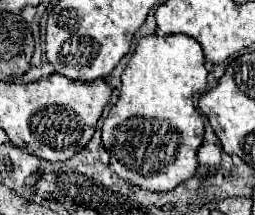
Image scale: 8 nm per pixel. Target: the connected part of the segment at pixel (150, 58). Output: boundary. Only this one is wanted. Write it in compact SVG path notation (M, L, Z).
M152 34L140 38L134 56L122 72L120 98L110 108L102 126L102 144L110 154L110 166L122 180L142 190L170 192L196 174L196 152L204 140L204 120L192 98L206 90L206 76L208 70L204 66L204 54L194 38L184 34Z

